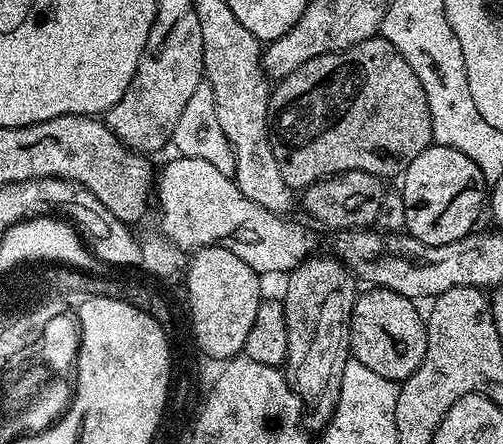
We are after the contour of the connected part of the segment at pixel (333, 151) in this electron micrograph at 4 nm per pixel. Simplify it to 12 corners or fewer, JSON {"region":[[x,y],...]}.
{"region":[[391,42],[318,55],[270,92],[285,185],[399,177],[433,143]]}

